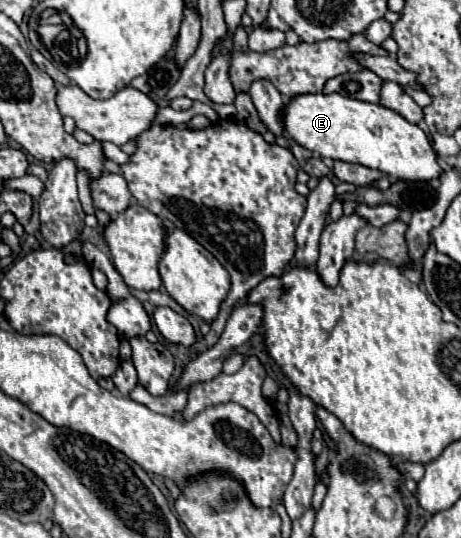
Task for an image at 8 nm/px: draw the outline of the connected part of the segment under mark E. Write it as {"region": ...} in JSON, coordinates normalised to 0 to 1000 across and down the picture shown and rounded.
{"region":[[[659,173],[638,177],[616,195],[607,225],[642,266],[694,284],[694,292],[781,303],[859,333],[928,336],[959,322],[920,243],[833,195],[742,180],[738,173]]]}

